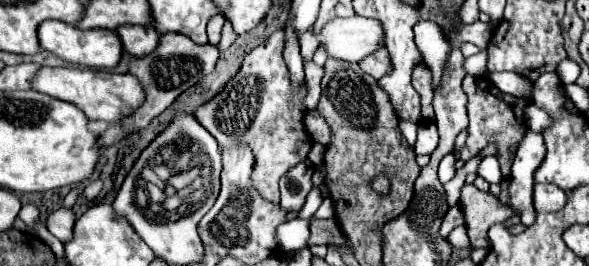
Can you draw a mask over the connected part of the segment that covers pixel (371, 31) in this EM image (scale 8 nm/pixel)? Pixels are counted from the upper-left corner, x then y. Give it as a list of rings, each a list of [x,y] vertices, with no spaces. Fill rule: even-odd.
[[[362,16],[334,18],[322,28],[318,42],[328,58],[358,62],[382,48],[382,26],[378,20]]]

